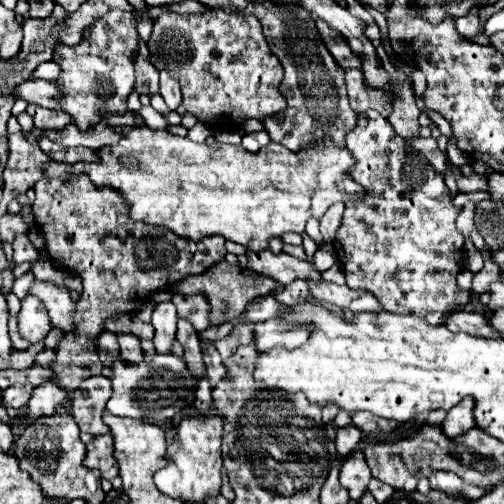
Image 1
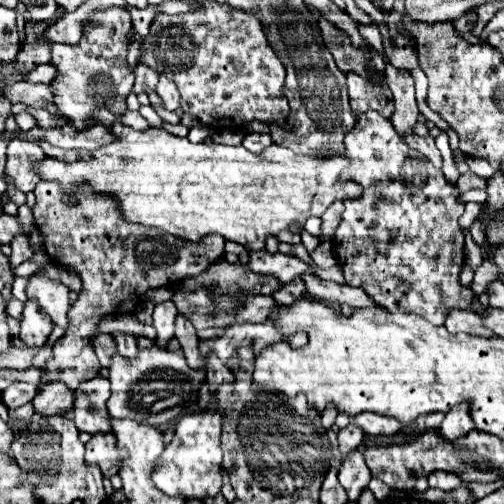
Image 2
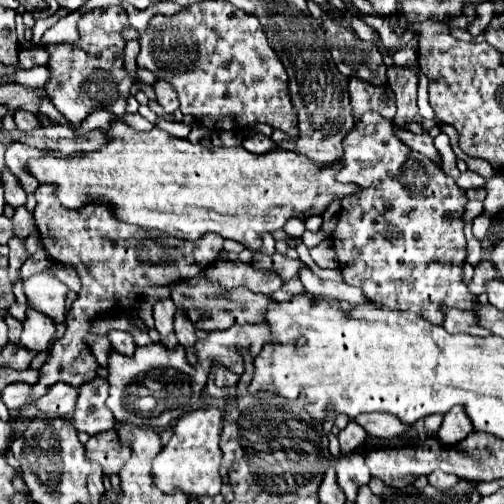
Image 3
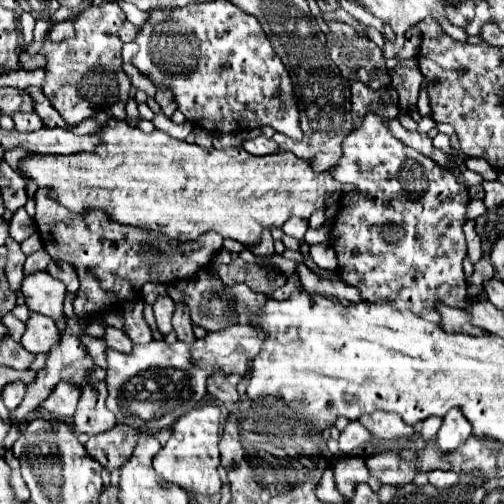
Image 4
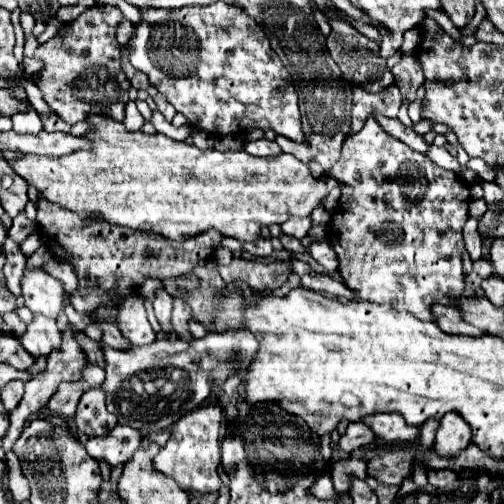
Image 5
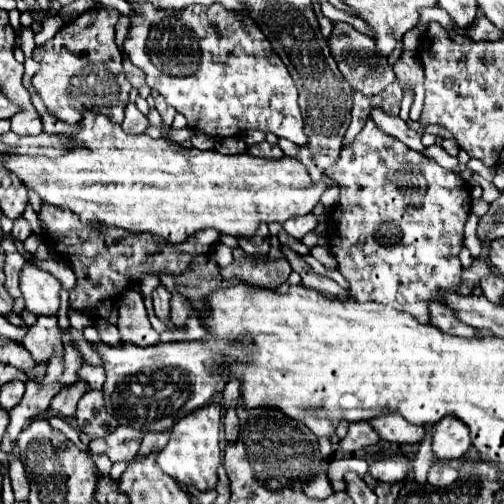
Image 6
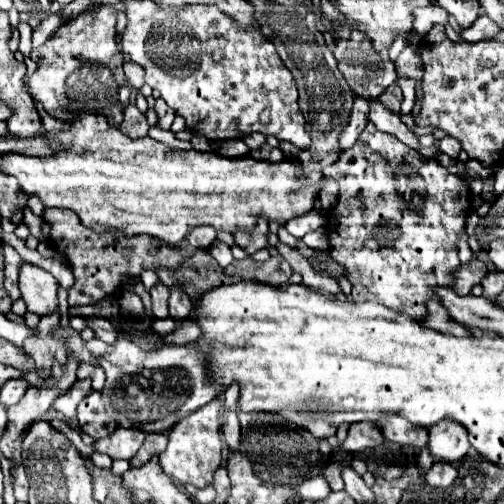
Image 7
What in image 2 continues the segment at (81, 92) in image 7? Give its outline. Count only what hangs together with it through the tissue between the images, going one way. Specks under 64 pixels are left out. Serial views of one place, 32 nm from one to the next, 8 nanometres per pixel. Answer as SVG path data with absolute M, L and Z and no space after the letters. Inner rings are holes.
M108 8L92 16L84 26L82 40L74 46L52 44L52 64L58 68L58 76L52 80L54 102L58 110L80 130L84 130L92 118L94 108L108 104L126 104L134 86L134 72L126 60L132 38L132 20L126 8Z

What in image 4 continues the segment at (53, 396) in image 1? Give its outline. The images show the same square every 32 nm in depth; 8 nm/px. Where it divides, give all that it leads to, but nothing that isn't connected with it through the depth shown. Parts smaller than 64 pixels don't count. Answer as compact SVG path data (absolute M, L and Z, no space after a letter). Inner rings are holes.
M60 382L50 392L50 396L40 402L40 410L44 414L48 414L52 420L72 418L72 414L76 410L78 396L80 396L80 386L74 386L74 384L68 384L68 382Z

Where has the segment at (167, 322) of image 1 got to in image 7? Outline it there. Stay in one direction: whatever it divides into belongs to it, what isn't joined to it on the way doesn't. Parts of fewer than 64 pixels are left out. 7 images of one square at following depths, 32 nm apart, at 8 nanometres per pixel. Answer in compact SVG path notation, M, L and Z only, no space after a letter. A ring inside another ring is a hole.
M158 282L152 290L150 290L150 296L152 296L152 312L156 318L168 318L168 296L170 296L170 290Z

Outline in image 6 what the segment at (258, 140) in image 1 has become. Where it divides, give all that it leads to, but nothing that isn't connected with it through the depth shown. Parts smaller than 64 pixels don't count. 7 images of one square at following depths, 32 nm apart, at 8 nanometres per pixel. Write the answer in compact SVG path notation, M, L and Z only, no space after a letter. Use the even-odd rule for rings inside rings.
M266 140L248 146L246 152L252 154L252 156L262 156L262 158L280 158L280 156L284 156L278 144L270 144L270 142L266 142Z

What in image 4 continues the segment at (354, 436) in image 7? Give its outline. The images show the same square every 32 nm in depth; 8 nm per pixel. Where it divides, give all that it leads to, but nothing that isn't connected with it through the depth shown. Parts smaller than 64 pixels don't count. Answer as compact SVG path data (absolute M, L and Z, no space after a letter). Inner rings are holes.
M350 422L340 432L340 452L342 454L352 454L356 448L364 446L370 438L372 438L370 432L360 422Z

